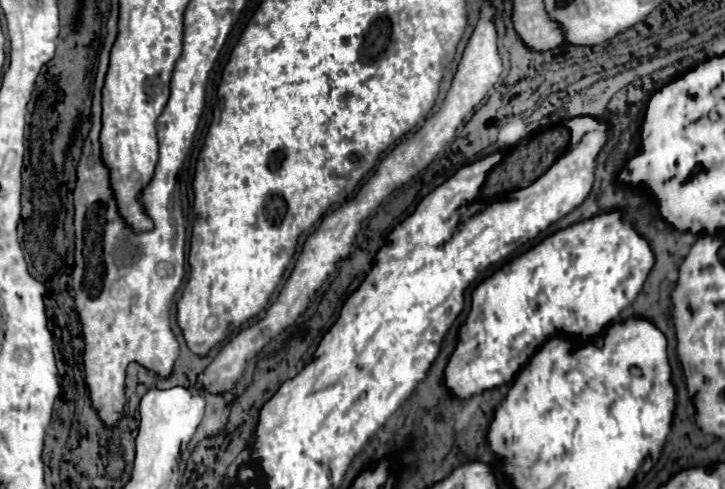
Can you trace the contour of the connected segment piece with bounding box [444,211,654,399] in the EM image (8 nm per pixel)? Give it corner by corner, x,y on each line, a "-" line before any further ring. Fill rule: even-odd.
618,211
600,213
552,233
542,243
502,265
472,291
470,313
458,331
454,353
444,369
444,385
454,397
470,399
488,389
508,385
518,369
540,349
542,341
550,339
550,335
578,335
582,341
592,339
616,321
616,317
620,317
620,313
636,299
652,265
654,255
648,241
640,237
632,225
622,221

